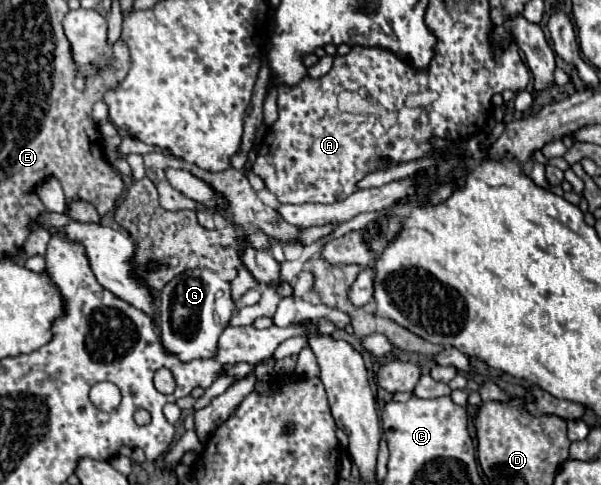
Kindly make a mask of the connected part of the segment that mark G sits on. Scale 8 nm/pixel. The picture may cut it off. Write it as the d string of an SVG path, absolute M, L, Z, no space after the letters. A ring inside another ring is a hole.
M209 269L183 271L171 279L159 295L159 315L161 315L161 341L165 349L177 355L181 361L213 357L217 349L217 339L227 327L235 303L231 301L229 283Z

